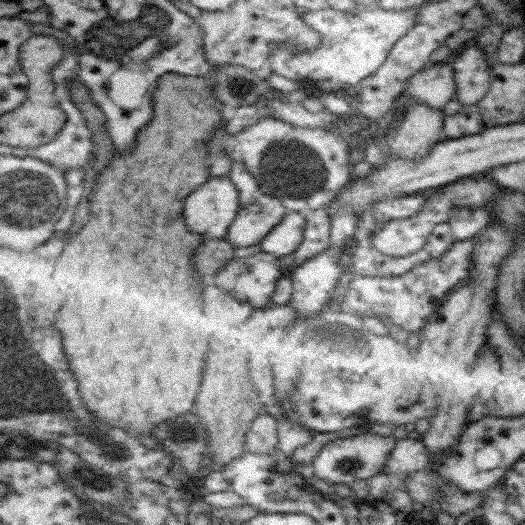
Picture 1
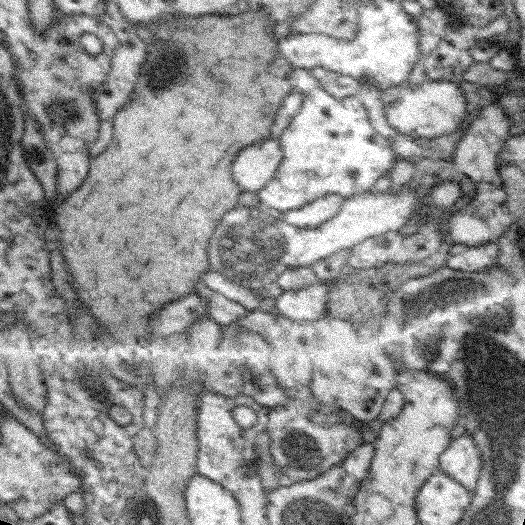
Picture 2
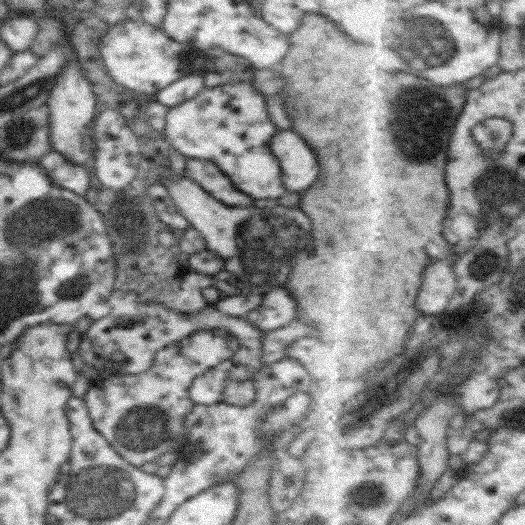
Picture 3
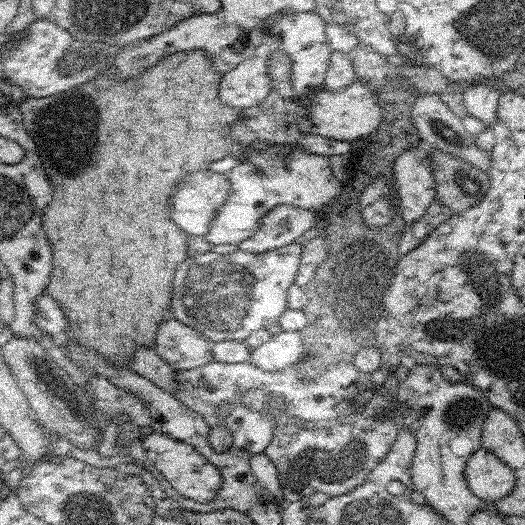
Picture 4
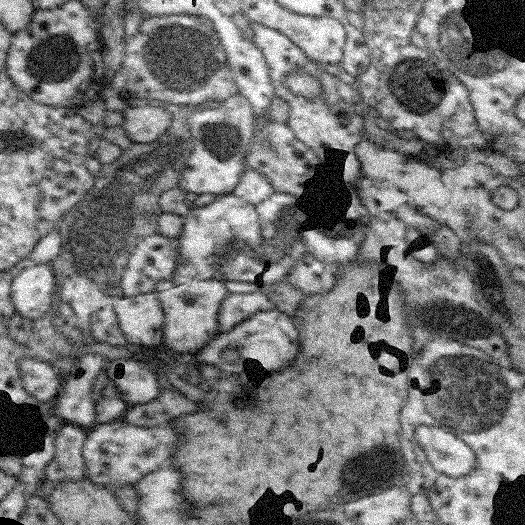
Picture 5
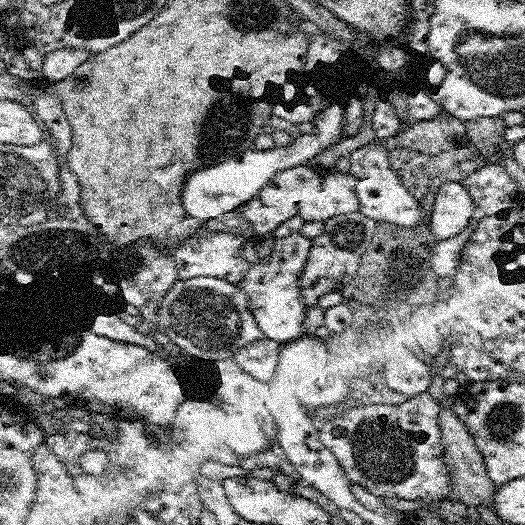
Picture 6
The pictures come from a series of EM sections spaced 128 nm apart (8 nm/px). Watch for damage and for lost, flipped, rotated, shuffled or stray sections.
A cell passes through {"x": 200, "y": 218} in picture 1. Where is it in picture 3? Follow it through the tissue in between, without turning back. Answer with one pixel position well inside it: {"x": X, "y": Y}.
{"x": 298, "y": 164}

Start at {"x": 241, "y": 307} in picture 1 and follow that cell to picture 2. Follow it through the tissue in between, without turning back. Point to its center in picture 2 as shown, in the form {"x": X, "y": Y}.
{"x": 217, "y": 282}

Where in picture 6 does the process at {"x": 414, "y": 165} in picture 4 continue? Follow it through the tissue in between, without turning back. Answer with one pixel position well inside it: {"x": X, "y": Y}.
{"x": 453, "y": 208}

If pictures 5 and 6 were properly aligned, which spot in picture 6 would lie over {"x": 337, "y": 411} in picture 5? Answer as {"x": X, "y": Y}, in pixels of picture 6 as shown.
{"x": 129, "y": 139}

